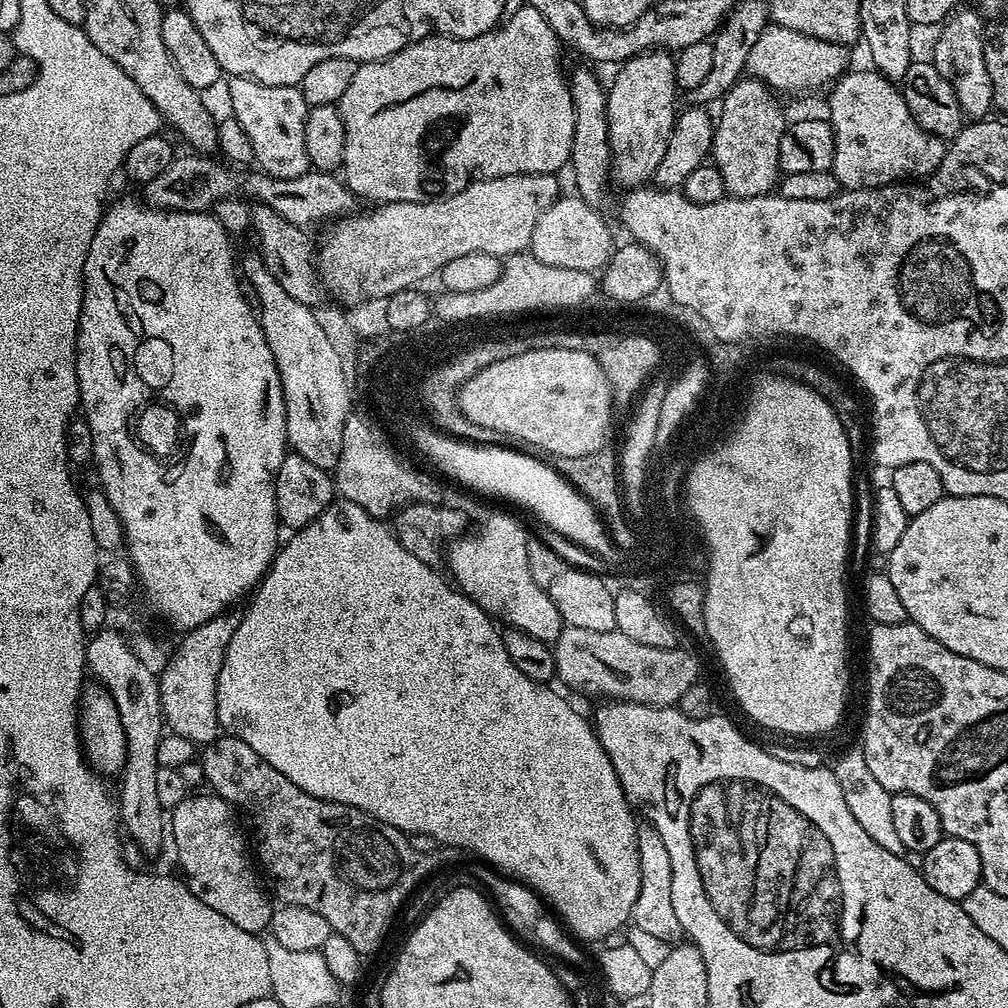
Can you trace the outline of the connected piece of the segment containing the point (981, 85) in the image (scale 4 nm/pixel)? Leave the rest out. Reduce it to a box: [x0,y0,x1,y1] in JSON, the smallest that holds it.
[930,10,993,118]

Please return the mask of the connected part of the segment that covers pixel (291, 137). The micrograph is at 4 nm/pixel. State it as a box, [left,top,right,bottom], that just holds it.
[227,76,310,178]

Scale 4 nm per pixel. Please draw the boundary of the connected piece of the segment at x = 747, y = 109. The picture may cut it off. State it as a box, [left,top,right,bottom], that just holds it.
[711,78,786,198]

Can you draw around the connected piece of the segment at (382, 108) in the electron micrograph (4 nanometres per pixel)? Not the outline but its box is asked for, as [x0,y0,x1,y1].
[338,6,574,204]

